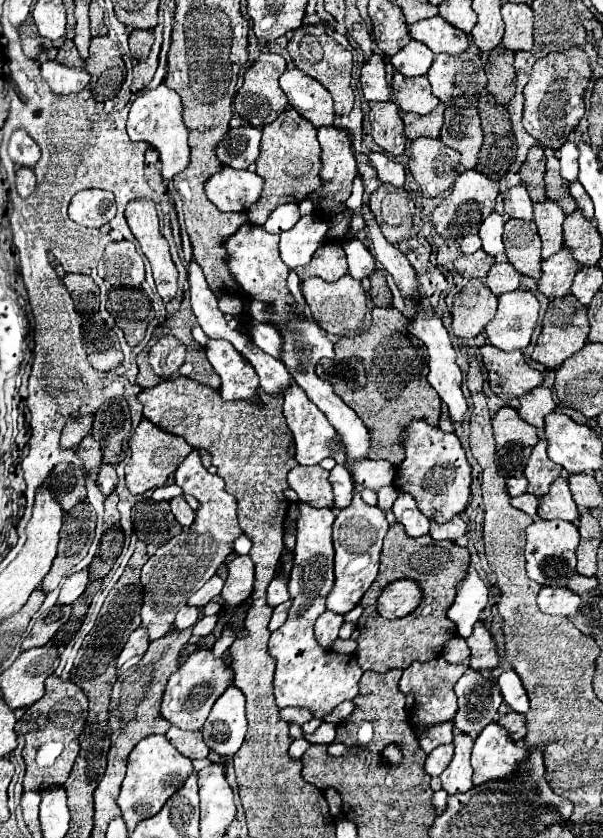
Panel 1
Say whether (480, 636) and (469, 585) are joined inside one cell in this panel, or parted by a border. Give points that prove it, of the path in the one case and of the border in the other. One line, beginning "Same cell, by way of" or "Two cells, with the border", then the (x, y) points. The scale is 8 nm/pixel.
Two cells, with the border (466, 640), (467, 637), (470, 637), (470, 634), (472, 633), (473, 625), (475, 625), (475, 623), (479, 620)

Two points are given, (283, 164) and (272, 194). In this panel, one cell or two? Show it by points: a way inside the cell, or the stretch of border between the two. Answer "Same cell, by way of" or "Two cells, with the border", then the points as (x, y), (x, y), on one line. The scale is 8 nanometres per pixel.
Same cell, by way of (278, 172)

